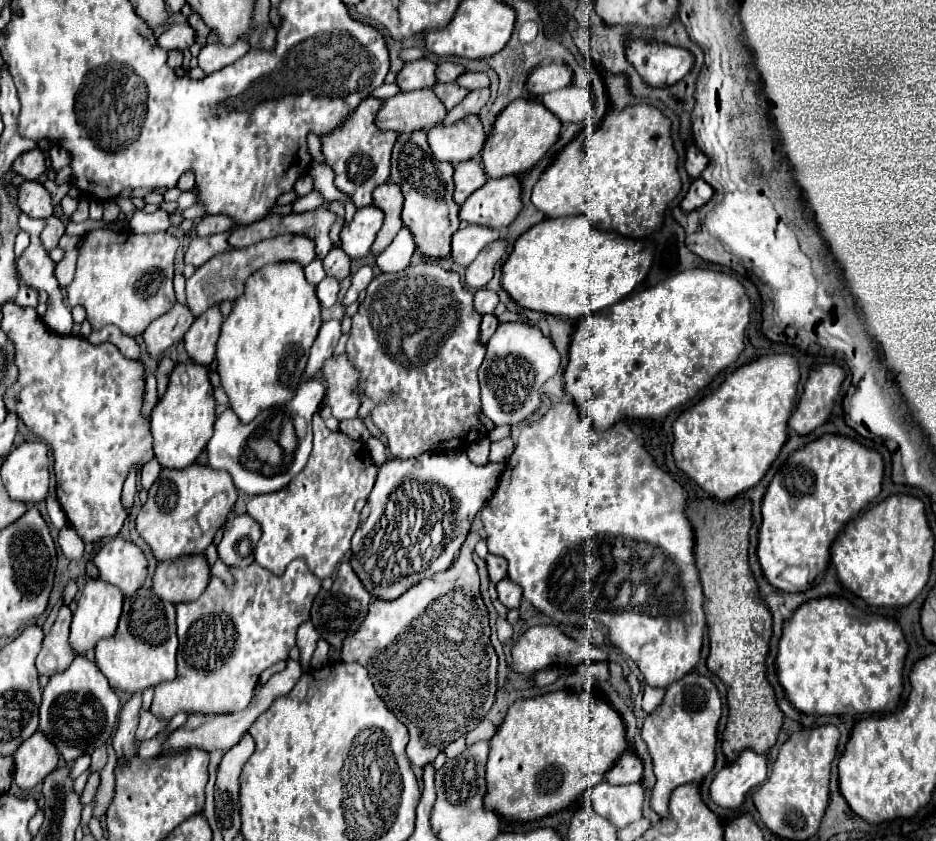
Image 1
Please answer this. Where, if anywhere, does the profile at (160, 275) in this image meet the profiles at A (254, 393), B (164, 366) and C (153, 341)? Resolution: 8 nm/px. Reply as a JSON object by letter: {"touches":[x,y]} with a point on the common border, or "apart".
{"A":"apart","B":"apart","C":{"touches":[158,316]}}

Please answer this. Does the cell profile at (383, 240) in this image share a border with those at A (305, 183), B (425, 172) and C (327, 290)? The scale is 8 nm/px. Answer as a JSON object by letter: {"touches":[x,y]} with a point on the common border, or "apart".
{"A":"apart","B":{"touches":[403,200]},"C":"apart"}

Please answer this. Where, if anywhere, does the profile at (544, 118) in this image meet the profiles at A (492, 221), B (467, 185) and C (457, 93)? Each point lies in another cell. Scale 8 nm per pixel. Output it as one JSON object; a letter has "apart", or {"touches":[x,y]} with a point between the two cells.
{"A":{"touches":[504,176]},"B":{"touches":[483,167]},"C":"apart"}

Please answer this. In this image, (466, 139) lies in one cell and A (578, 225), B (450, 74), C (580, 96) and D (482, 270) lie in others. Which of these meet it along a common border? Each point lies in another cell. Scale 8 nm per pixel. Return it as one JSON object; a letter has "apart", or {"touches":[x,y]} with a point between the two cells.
{"A":"apart","B":"apart","C":"apart","D":"apart"}

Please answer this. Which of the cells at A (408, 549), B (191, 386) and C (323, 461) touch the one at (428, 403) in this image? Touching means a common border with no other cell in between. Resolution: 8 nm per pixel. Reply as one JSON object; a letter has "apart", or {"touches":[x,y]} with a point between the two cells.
{"A":{"touches":[428,452]},"B":"apart","C":"apart"}

